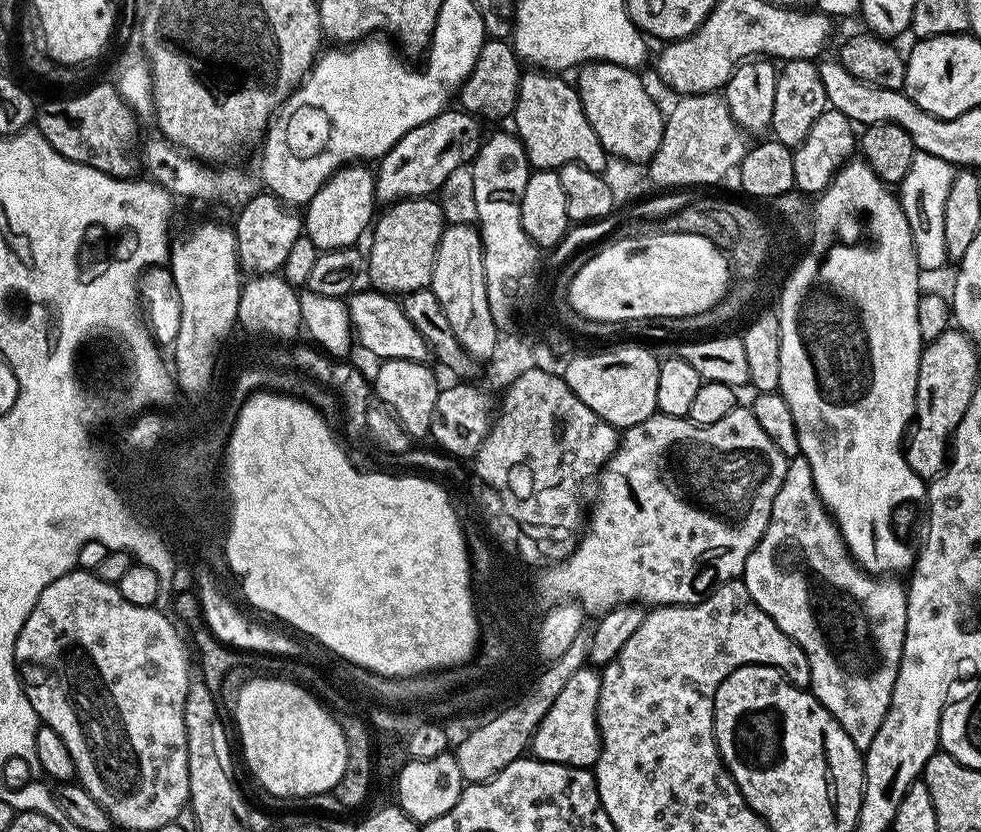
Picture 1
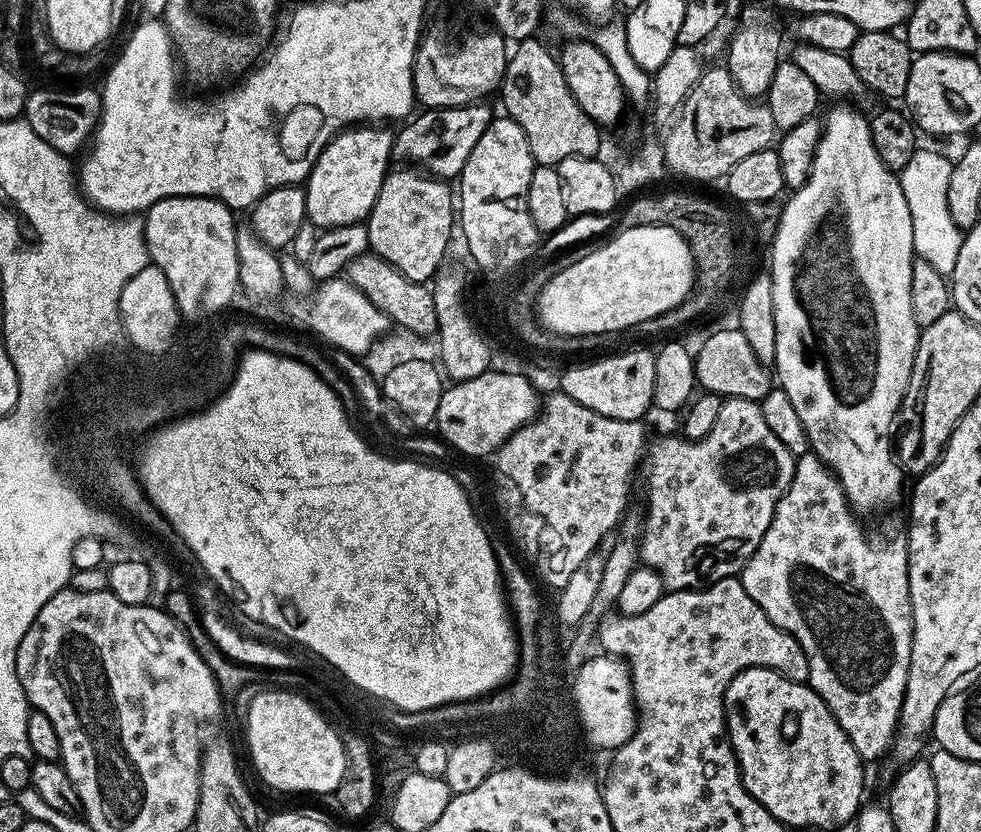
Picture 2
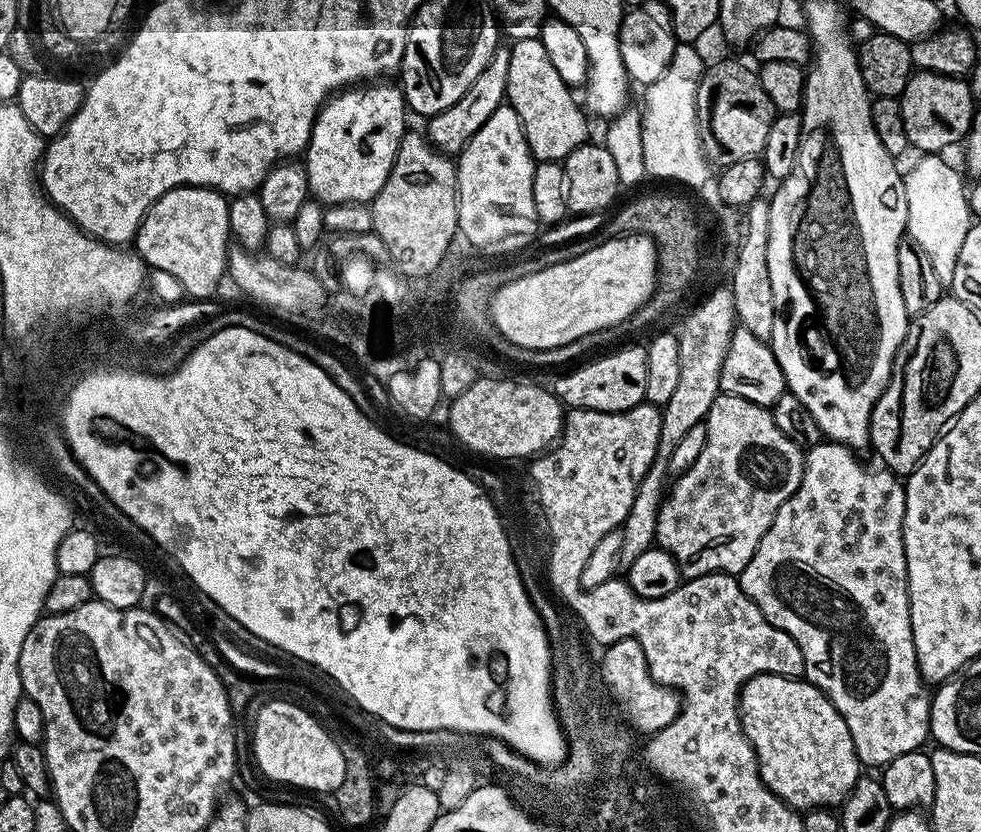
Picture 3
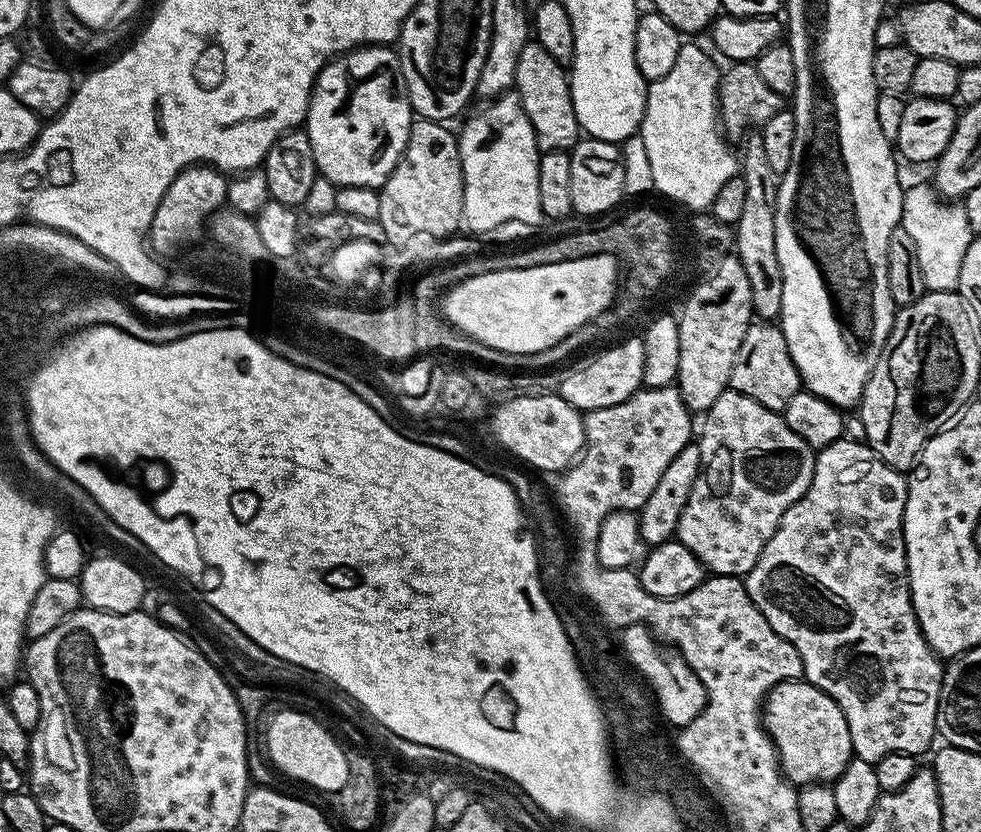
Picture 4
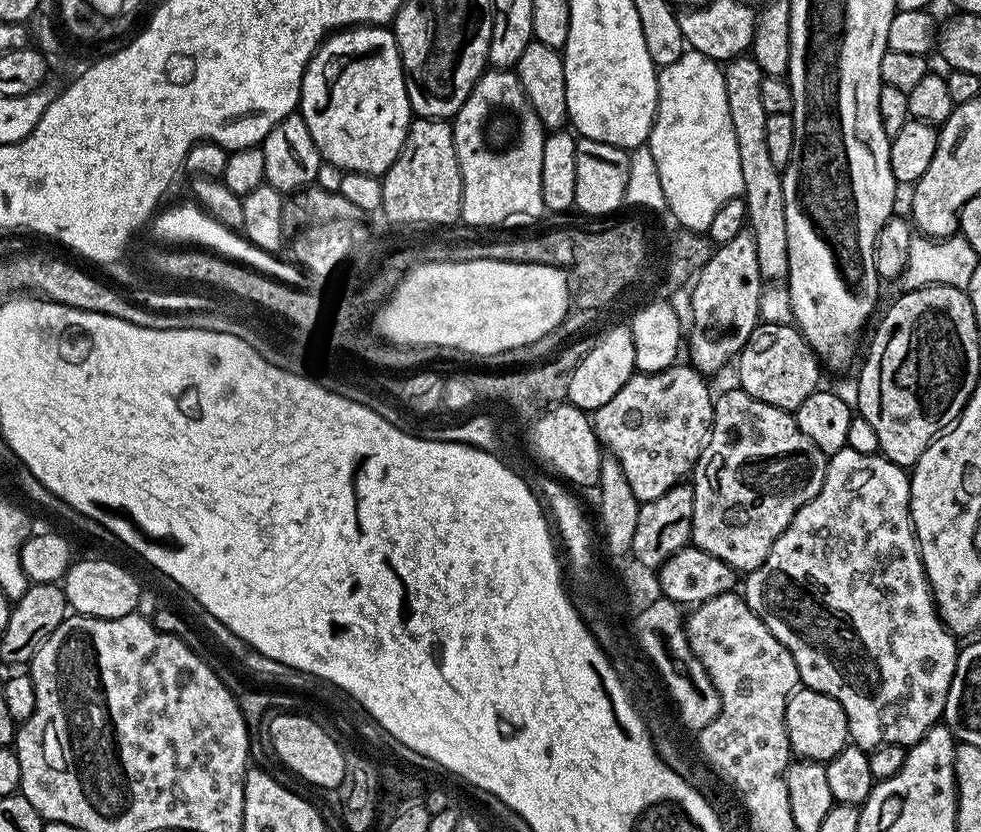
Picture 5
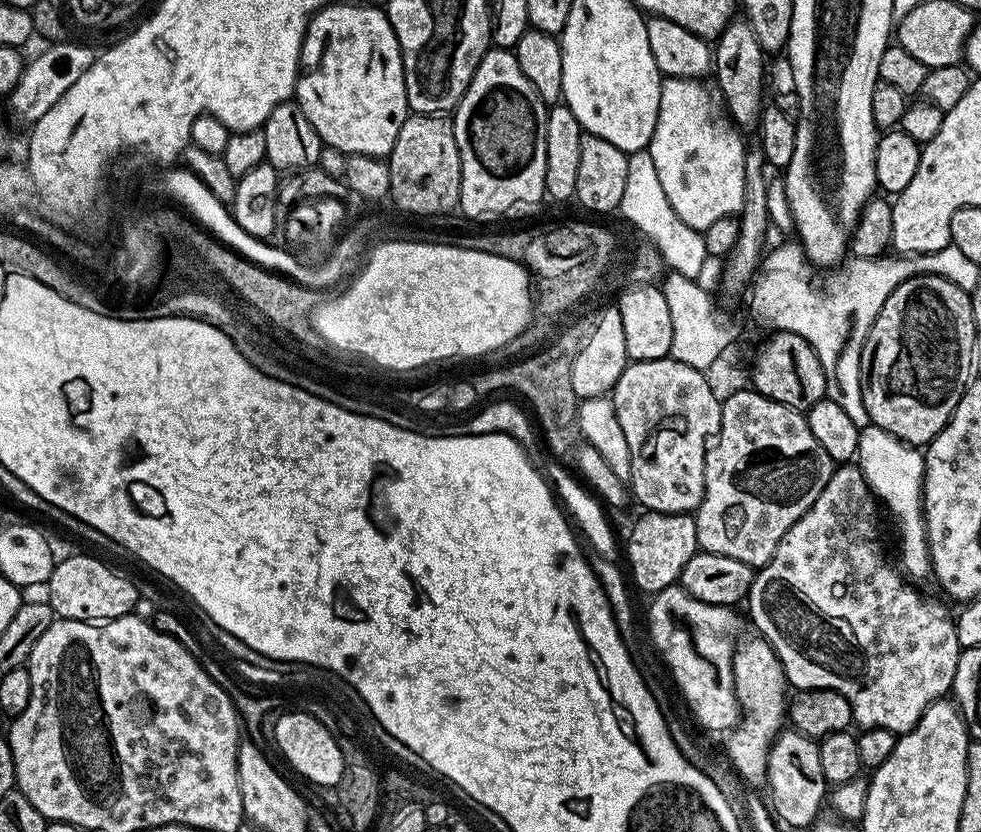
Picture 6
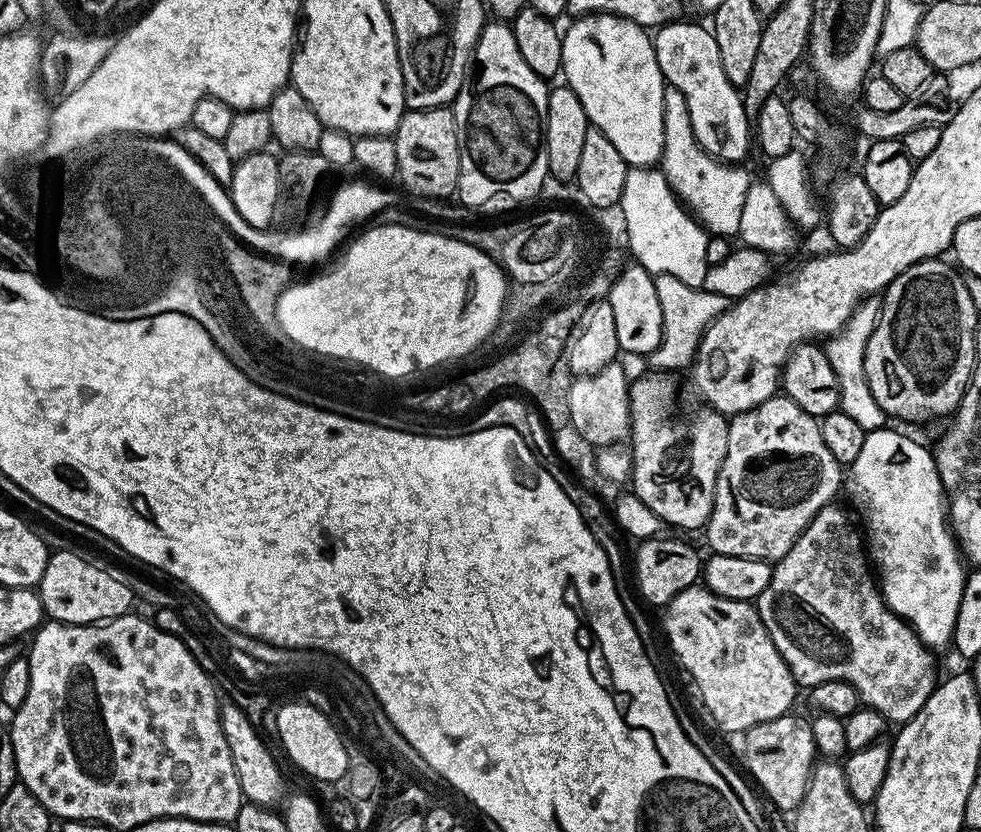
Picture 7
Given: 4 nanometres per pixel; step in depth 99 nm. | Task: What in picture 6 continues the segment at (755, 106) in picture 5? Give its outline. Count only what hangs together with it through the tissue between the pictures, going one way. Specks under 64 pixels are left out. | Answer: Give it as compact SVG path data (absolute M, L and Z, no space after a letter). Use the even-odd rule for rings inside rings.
M733 18L722 30L722 34L714 41L714 77L720 92L724 95L724 104L728 107L731 123L737 129L755 129L760 123L760 114L766 107L764 101L764 60L766 53L758 46L758 38L754 38L754 30L750 30L747 20Z

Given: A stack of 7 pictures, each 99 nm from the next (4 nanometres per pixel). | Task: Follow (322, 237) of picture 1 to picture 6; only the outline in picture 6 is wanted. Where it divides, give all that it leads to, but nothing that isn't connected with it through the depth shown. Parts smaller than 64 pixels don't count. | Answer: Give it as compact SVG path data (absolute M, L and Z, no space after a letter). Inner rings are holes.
M329 2L311 16L300 51L294 100L327 147L337 148L350 156L366 154L387 158L398 138L398 130L402 130L410 115L404 85L404 63L387 11L383 7L371 8L368 4Z

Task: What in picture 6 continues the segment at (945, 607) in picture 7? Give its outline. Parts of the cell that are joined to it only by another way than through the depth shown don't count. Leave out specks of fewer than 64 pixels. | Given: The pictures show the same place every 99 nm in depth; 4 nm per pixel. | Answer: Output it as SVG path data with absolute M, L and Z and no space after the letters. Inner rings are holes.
M870 423L867 427L860 429L856 456L858 457L858 467L862 470L868 485L872 487L872 493L876 496L877 501L886 508L888 506L889 510L896 515L896 524L900 527L899 567L909 577L912 575L913 581L929 579L932 559L928 553L928 535L924 529L924 452L919 447L903 444L898 438L894 438L894 434L882 430L877 424Z

